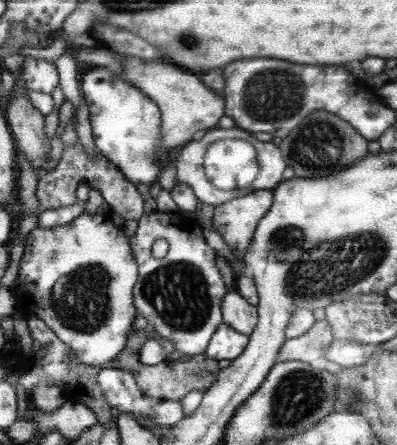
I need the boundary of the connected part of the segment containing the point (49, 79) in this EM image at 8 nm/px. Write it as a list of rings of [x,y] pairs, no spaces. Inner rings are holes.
[[[25,57],[19,76],[21,79],[19,85],[28,89],[32,94],[35,92],[50,94],[59,86],[59,76],[55,64],[43,59]]]

